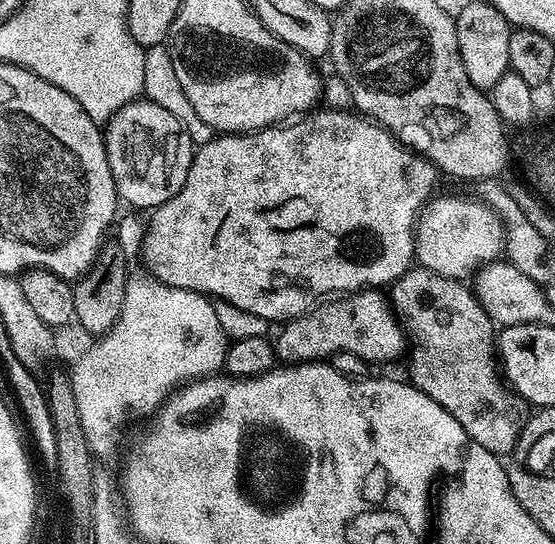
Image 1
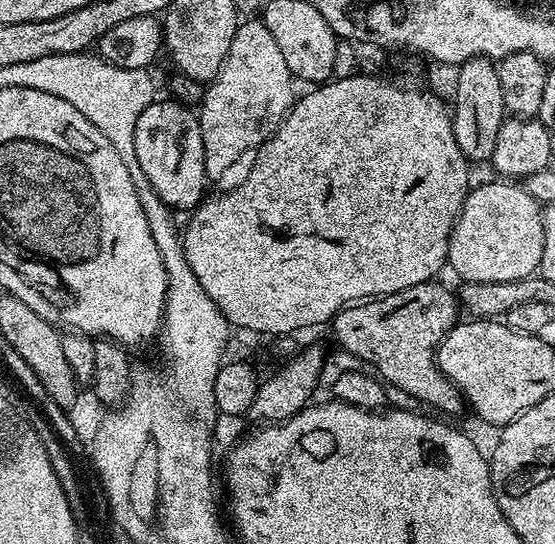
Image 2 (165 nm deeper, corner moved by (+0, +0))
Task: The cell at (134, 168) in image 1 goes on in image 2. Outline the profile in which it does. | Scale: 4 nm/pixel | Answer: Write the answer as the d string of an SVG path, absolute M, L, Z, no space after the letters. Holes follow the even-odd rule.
M167 99L153 101L138 118L134 136L135 156L150 180L150 188L170 208L188 212L203 200L208 182L200 119L187 105Z

